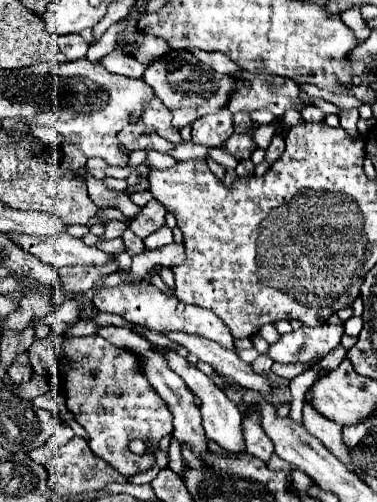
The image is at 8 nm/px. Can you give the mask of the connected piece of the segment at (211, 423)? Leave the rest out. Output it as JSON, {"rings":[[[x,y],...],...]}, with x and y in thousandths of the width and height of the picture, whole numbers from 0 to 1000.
{"rings":[[[446,699],[446,711],[440,711],[446,727],[488,755],[488,763],[531,791],[536,799],[536,849],[544,859],[546,871],[573,878],[584,890],[594,890],[599,898],[621,898],[621,902],[642,902],[647,898],[647,871],[642,871],[642,827],[631,819],[631,807],[615,803],[615,795],[599,791],[599,783],[589,775],[578,775],[531,735],[520,731],[504,731],[493,723],[488,711],[472,711],[467,703]]]}

